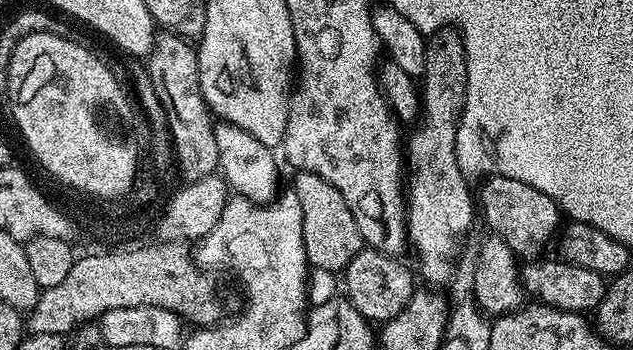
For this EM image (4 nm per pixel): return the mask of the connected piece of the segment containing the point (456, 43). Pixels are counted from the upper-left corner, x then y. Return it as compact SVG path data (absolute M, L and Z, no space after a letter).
M445 27L431 34L425 47L425 67L422 76L422 88L419 99L422 104L422 116L416 130L406 137L406 220L408 222L408 245L416 252L420 260L419 276L425 277L432 287L444 287L453 280L454 266L461 256L460 248L472 229L472 216L477 216L474 193L468 190L468 181L464 178L462 163L456 158L456 139L460 128L460 116L464 114L466 103L466 59L464 58L464 40L455 28Z

